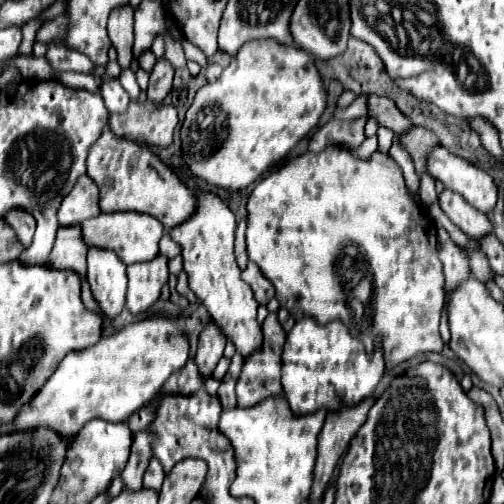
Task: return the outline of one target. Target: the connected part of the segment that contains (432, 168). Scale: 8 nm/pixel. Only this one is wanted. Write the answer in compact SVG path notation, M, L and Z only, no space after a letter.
M434 148L428 154L426 172L484 214L496 204L496 184L490 174L444 148Z

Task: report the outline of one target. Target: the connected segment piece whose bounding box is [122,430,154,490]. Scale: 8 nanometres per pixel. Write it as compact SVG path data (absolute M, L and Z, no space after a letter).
M136 432L136 442L132 444L130 460L122 472L122 480L128 490L140 490L142 488L142 476L150 464L152 458L152 432Z

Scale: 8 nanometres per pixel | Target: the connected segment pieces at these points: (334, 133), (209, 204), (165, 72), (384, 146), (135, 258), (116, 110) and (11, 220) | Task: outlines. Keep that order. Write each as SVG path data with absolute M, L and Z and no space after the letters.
M366 118L358 120L330 120L322 128L318 128L308 144L310 152L322 152L326 146L346 146L356 148L364 142L364 124Z
M198 194L196 198L198 210L194 212L194 216L176 228L170 228L168 234L182 248L190 290L208 308L212 320L226 336L226 340L234 342L236 352L242 358L248 358L262 346L262 328L256 320L258 302L256 298L252 298L252 290L248 290L248 286L244 286L244 282L240 280L240 268L234 258L236 218L218 196Z
M158 60L152 74L150 74L150 84L148 84L148 100L152 104L162 104L162 100L168 96L172 90L172 78L174 78L174 68L168 60Z
M378 128L378 152L390 156L390 146L392 146L392 138L394 138L394 132L392 130L386 130L386 128Z
M132 212L100 214L96 218L90 218L88 222L82 222L80 230L82 230L82 238L88 248L94 246L94 248L112 250L118 254L118 258L124 264L148 262L148 260L156 258L158 242L164 234L164 226L160 226L160 222L156 222L156 218L152 218L148 214L132 214Z
M118 78L112 80L112 82L106 82L102 84L102 98L104 98L104 104L108 108L110 114L122 114L126 112L128 104L130 104L130 98L126 94L126 90L120 86Z
M10 210L4 220L12 226L12 230L14 230L14 234L16 234L16 240L18 240L24 248L28 248L28 246L32 244L34 226L36 226L36 222L32 222L32 216L24 214L24 210Z

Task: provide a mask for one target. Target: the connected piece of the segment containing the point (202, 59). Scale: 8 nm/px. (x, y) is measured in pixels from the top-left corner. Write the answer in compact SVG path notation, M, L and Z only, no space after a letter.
M188 42L188 46L184 46L183 50L187 60L195 61L202 66L207 65L207 57L199 48L197 48L190 42Z

